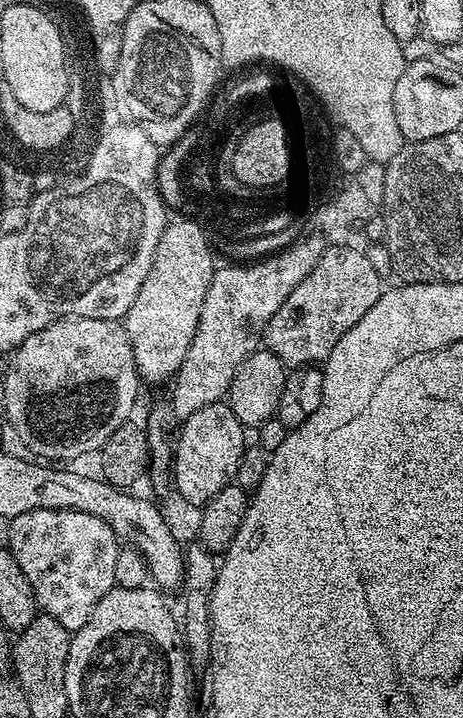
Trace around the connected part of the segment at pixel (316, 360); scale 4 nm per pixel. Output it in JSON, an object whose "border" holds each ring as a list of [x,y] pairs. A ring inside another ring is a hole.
{"border":[[[356,246],[325,247],[314,270],[290,290],[290,298],[286,298],[286,302],[278,306],[278,314],[270,318],[264,328],[263,347],[289,369],[319,365],[327,360],[334,346],[338,346],[338,338],[378,302],[381,291],[378,271],[374,270],[364,250]]]}

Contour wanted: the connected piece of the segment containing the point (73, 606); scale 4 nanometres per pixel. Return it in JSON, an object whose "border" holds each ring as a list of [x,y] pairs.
{"border":[[[39,508],[30,510],[26,514],[18,514],[7,521],[8,544],[7,551],[22,566],[22,574],[26,574],[26,582],[36,595],[39,611],[45,616],[54,618],[54,622],[62,622],[62,626],[69,634],[82,630],[86,622],[90,622],[90,614],[111,588],[116,587],[114,565],[122,547],[117,540],[114,530],[102,518],[85,512],[74,510],[50,510]]]}

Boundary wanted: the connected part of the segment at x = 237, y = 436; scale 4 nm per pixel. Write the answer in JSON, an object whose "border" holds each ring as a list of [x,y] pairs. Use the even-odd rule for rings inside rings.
{"border":[[[227,402],[202,406],[190,414],[179,425],[178,435],[174,440],[174,459],[172,474],[174,492],[188,504],[203,506],[218,494],[218,490],[227,488],[236,479],[238,462],[242,462],[242,454],[246,447],[244,441],[245,425],[234,414]]]}

